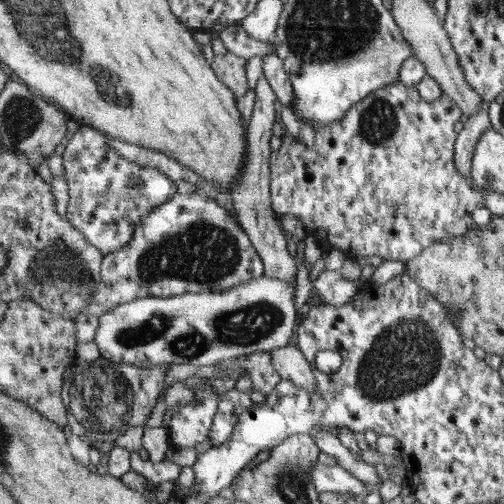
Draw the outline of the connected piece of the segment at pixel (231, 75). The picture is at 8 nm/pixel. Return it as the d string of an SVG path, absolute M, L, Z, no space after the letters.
M230 52L222 54L222 56L215 56L214 62L211 64L218 80L222 81L238 100L242 99L249 90L244 69L245 64L246 59Z

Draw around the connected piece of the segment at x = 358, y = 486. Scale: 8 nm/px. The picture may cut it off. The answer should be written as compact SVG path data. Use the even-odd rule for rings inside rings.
M312 463L310 476L314 480L316 492L350 493L357 500L362 500L370 492L370 488L355 477L342 465L328 466L320 463Z

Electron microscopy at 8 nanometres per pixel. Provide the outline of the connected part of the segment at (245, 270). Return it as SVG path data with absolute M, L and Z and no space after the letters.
M200 193L176 194L168 203L144 216L142 224L135 227L132 240L128 242L126 248L103 255L100 267L102 281L96 286L94 297L90 299L88 307L84 307L84 313L99 317L121 304L136 299L226 291L242 283L259 279L264 270L266 266L263 259L255 251L254 245L238 224L238 220L221 208L217 200Z

